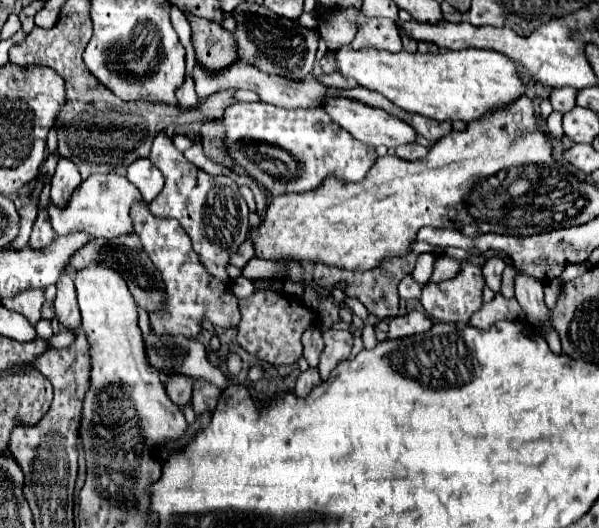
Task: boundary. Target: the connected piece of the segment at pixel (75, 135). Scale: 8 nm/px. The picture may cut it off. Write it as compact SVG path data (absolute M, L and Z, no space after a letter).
M68 97L66 107L58 113L58 153L78 167L82 179L94 173L112 171L118 165L128 167L134 159L142 159L150 153L152 141L160 133L168 133L168 113L156 109L150 103L126 103L126 107L96 107Z

